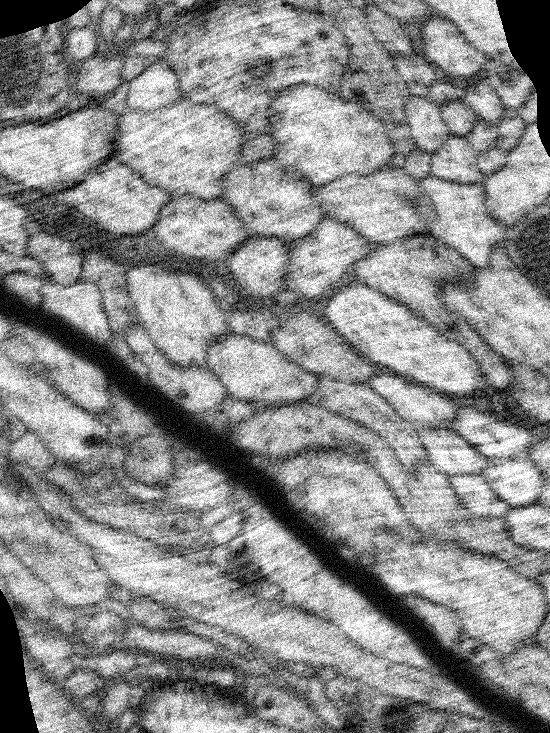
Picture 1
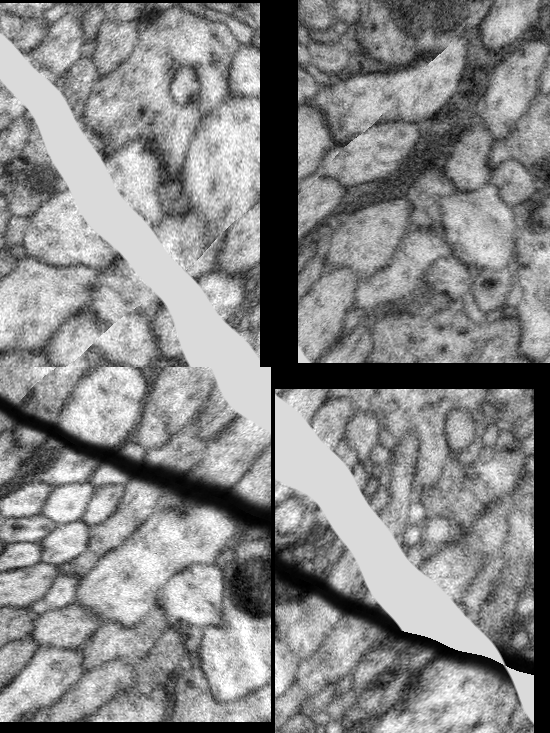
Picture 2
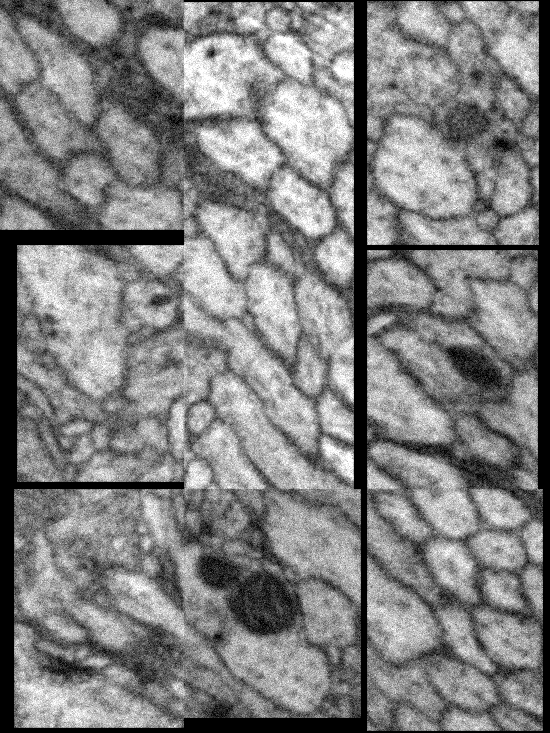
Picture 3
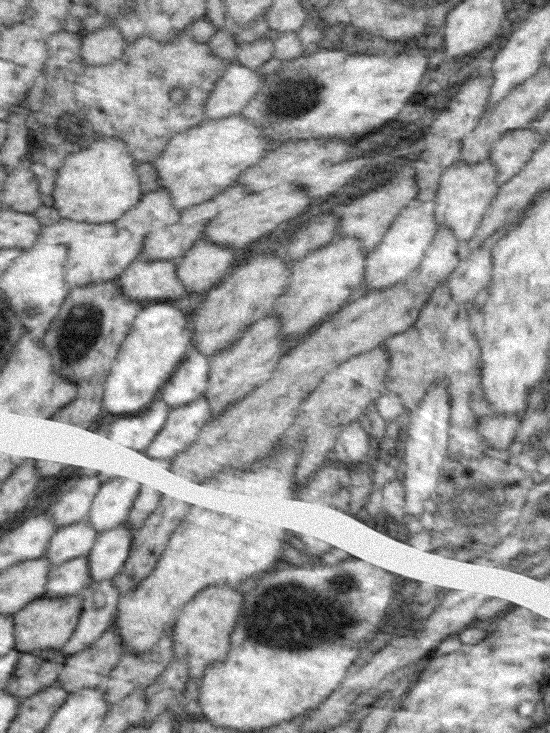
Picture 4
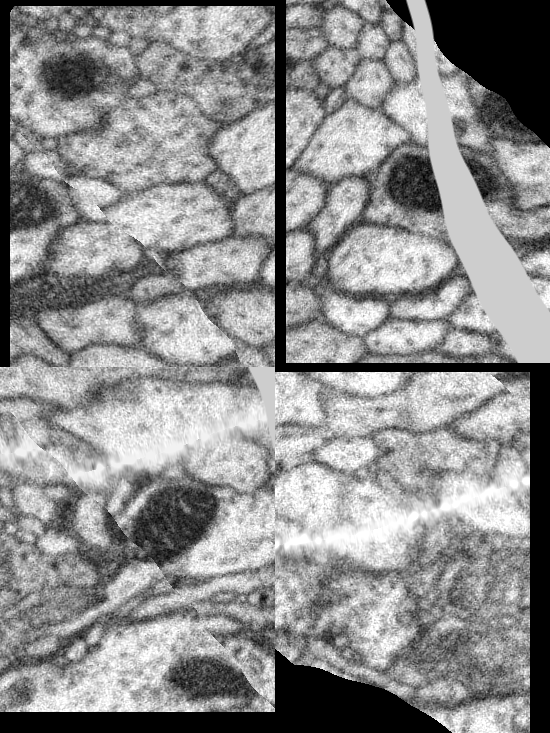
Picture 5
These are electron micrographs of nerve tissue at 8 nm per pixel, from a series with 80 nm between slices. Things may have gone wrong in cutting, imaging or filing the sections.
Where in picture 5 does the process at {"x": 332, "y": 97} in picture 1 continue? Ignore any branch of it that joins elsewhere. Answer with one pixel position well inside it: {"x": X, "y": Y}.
{"x": 267, "y": 145}

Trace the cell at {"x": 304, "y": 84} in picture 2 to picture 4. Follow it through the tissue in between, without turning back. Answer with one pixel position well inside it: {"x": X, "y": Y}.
{"x": 238, "y": 84}

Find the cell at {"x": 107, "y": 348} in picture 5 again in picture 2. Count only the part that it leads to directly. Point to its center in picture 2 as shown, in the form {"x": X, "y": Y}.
{"x": 426, "y": 245}

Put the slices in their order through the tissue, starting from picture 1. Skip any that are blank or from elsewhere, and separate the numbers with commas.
1, 2, 3, 4, 5

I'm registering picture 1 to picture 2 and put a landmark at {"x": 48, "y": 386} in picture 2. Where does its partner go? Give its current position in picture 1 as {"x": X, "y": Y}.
{"x": 438, "y": 302}

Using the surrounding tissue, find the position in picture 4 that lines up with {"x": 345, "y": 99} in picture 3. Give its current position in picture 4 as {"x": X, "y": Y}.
{"x": 177, "y": 125}

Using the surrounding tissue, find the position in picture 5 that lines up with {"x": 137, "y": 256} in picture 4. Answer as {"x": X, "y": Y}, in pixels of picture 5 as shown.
{"x": 320, "y": 185}

